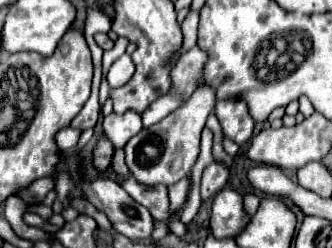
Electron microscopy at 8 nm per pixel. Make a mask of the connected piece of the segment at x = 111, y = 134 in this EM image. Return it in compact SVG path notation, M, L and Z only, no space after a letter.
M126 111L122 115L104 117L104 131L116 149L122 149L130 137L134 137L142 129L140 115L136 111Z

